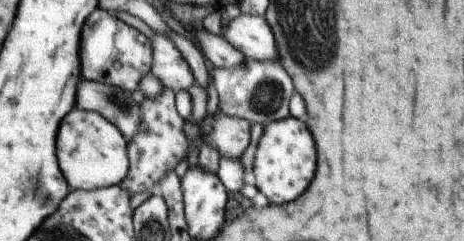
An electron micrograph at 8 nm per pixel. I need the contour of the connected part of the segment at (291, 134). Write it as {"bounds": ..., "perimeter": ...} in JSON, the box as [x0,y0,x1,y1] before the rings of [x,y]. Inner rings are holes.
{"bounds":[250,117,317,204],"perimeter":[[[288,117],[264,126],[263,135],[255,153],[253,174],[250,181],[261,190],[269,202],[285,204],[299,198],[315,176],[317,150],[315,140],[305,122]]]}

